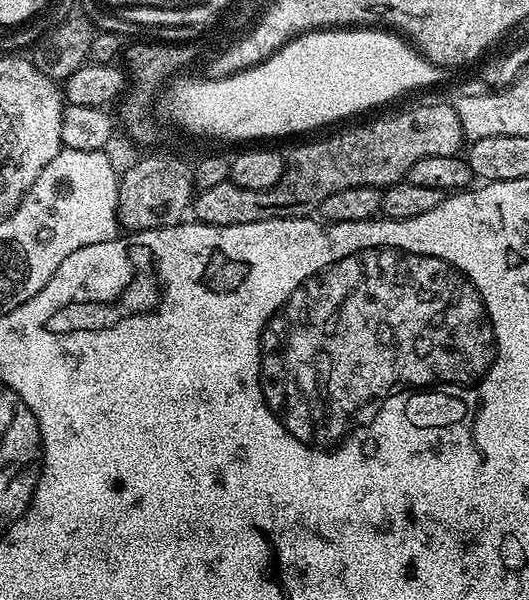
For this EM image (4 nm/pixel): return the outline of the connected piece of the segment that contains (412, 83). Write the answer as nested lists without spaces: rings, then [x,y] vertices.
[[[323,28],[292,38],[272,58],[239,74],[230,74],[227,78],[207,76],[204,82],[184,76],[176,77],[169,86],[171,95],[167,98],[167,106],[172,116],[191,134],[224,138],[227,142],[243,142],[246,138],[279,138],[282,134],[315,130],[318,126],[339,122],[350,114],[371,110],[382,102],[393,101],[406,90],[435,86],[442,80],[443,74],[444,67],[430,62],[394,33],[379,28]]]

